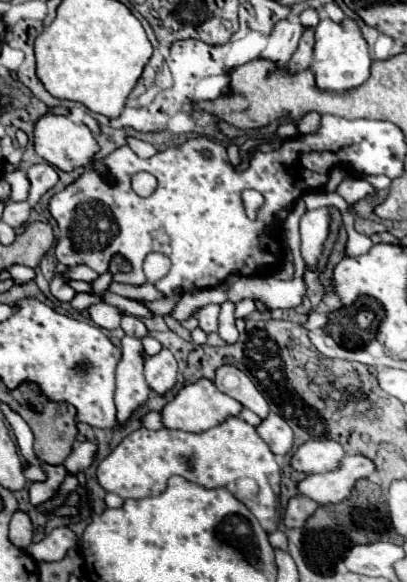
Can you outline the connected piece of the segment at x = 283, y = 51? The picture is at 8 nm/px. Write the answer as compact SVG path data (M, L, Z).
M287 19L279 21L275 27L273 27L273 33L269 37L269 43L267 47L261 51L261 59L269 59L271 63L275 63L277 69L285 67L287 61L291 59L291 55L295 53L297 49L297 43L301 39L301 33L303 33L303 27L299 23L291 23Z

